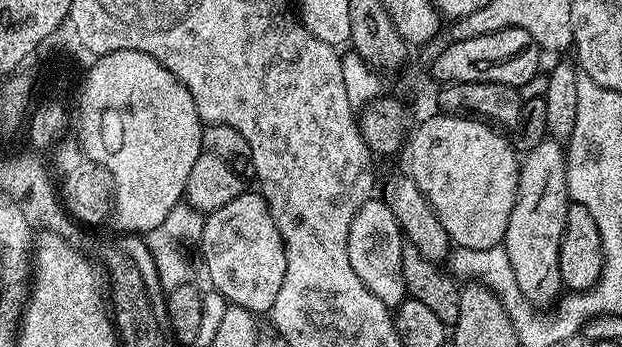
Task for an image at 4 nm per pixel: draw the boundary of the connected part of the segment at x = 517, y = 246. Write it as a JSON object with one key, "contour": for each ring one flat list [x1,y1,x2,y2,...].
{"contour":[[554,137,542,139,522,156,517,197,501,244,509,253,509,265,513,265,513,277,517,277,521,293,536,309,550,308,564,290,559,250,569,206,567,168,564,144]]}

